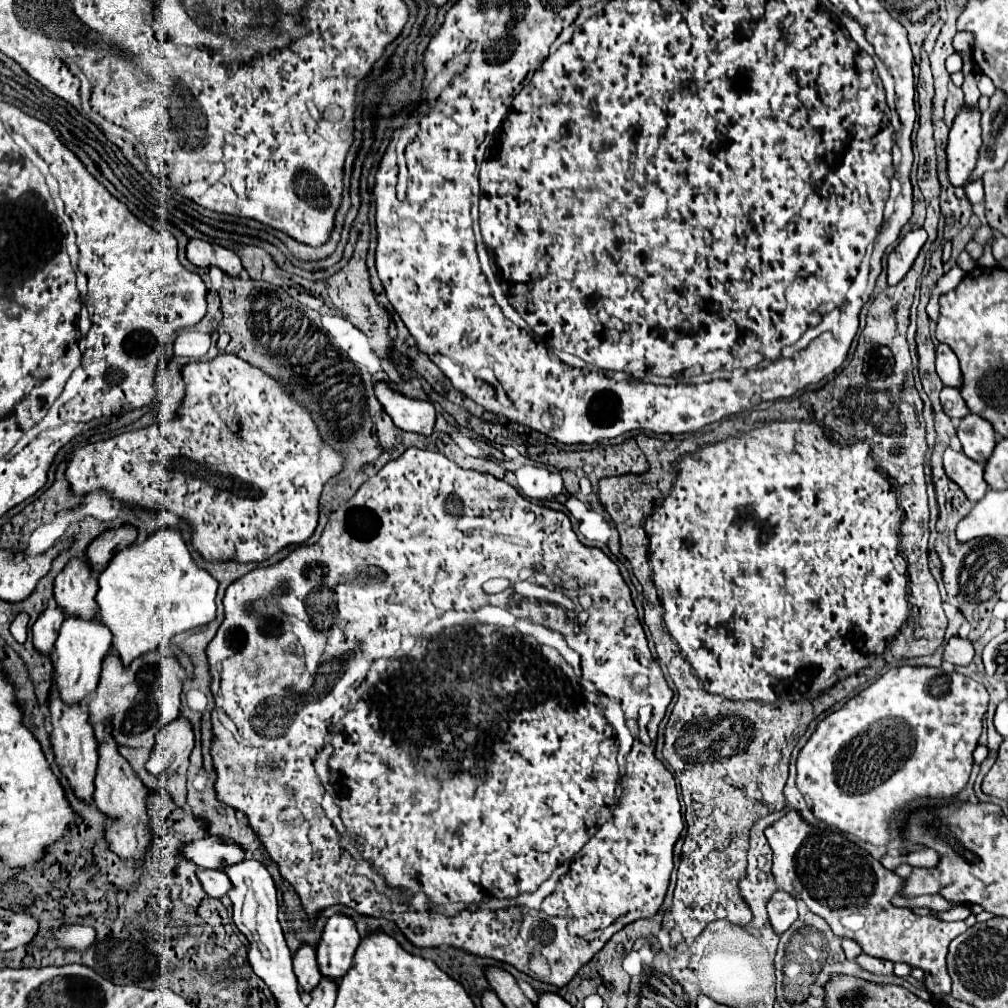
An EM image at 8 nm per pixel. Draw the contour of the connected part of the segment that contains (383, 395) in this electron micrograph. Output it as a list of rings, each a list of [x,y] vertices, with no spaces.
[[[385,380],[375,382],[377,400],[383,404],[393,422],[407,432],[431,434],[435,426],[435,406],[425,400],[409,398],[395,388],[391,388]]]

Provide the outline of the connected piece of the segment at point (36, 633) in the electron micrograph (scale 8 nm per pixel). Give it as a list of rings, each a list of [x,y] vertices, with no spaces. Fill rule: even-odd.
[[[51,602],[51,606],[47,606],[47,610],[41,612],[37,622],[31,626],[33,644],[37,650],[43,650],[45,654],[49,654],[53,650],[53,644],[55,644],[63,618],[65,618],[63,608],[57,602]]]

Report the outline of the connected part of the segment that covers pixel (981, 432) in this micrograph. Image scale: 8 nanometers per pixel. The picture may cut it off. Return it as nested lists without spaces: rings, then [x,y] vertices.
[[[967,414],[961,420],[957,428],[957,436],[961,440],[963,452],[979,464],[985,464],[991,458],[997,444],[995,428],[991,426],[991,422],[979,418],[977,414]]]

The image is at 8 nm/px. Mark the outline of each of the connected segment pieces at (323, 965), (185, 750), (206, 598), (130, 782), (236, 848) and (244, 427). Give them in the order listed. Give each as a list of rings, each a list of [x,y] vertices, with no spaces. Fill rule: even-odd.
[[[333,914],[323,930],[323,936],[317,946],[317,962],[319,972],[323,976],[331,976],[335,980],[343,978],[343,974],[351,968],[353,954],[359,946],[359,932],[355,922],[347,914]]]
[[[185,716],[175,718],[159,732],[155,752],[147,762],[147,770],[161,780],[167,780],[171,774],[179,770],[181,762],[191,754],[193,742],[193,724]]]
[[[165,528],[139,544],[119,550],[97,574],[99,616],[113,634],[113,646],[125,664],[139,654],[167,646],[175,634],[205,626],[217,616],[215,594],[219,582],[199,568],[179,528]]]
[[[105,724],[105,728],[99,728],[97,732],[97,746],[99,746],[99,764],[97,764],[97,776],[95,776],[95,806],[105,812],[107,816],[115,818],[115,824],[107,824],[107,840],[111,844],[111,850],[119,854],[121,858],[135,858],[141,860],[145,848],[149,846],[149,818],[145,812],[145,794],[147,788],[137,778],[137,774],[131,770],[127,760],[119,754],[117,742],[111,736],[111,724]]]
[[[205,836],[201,840],[193,840],[191,844],[183,846],[183,856],[191,858],[201,868],[215,868],[221,870],[221,862],[239,862],[245,858],[243,846],[231,842],[225,844],[219,836]]]
[[[219,354],[215,360],[211,362],[195,362],[195,364],[187,364],[183,368],[183,380],[187,384],[185,390],[185,398],[183,404],[179,408],[179,418],[167,418],[163,422],[155,422],[147,428],[141,430],[133,430],[133,432],[123,432],[117,434],[109,440],[103,442],[95,442],[95,444],[87,444],[79,450],[75,450],[69,466],[67,466],[67,480],[73,488],[75,494],[89,494],[95,488],[103,488],[107,490],[113,498],[125,502],[125,504],[139,504],[143,508],[155,508],[155,510],[169,510],[175,512],[179,518],[187,520],[193,526],[193,546],[199,550],[199,554],[207,560],[229,560],[229,558],[269,558],[273,556],[277,550],[281,550],[287,544],[303,544],[315,530],[317,526],[317,518],[319,518],[319,496],[321,496],[321,488],[323,484],[335,476],[335,472],[341,472],[343,466],[343,456],[337,454],[329,444],[325,444],[317,432],[317,426],[313,424],[311,416],[307,416],[307,410],[303,410],[303,406],[299,406],[291,396],[285,394],[285,390],[275,382],[275,378],[271,378],[269,374],[265,374],[263,370],[247,364],[245,360],[233,356],[233,354]],[[233,408],[235,410],[235,420],[239,430],[231,432],[227,426],[221,426],[221,412]]]

